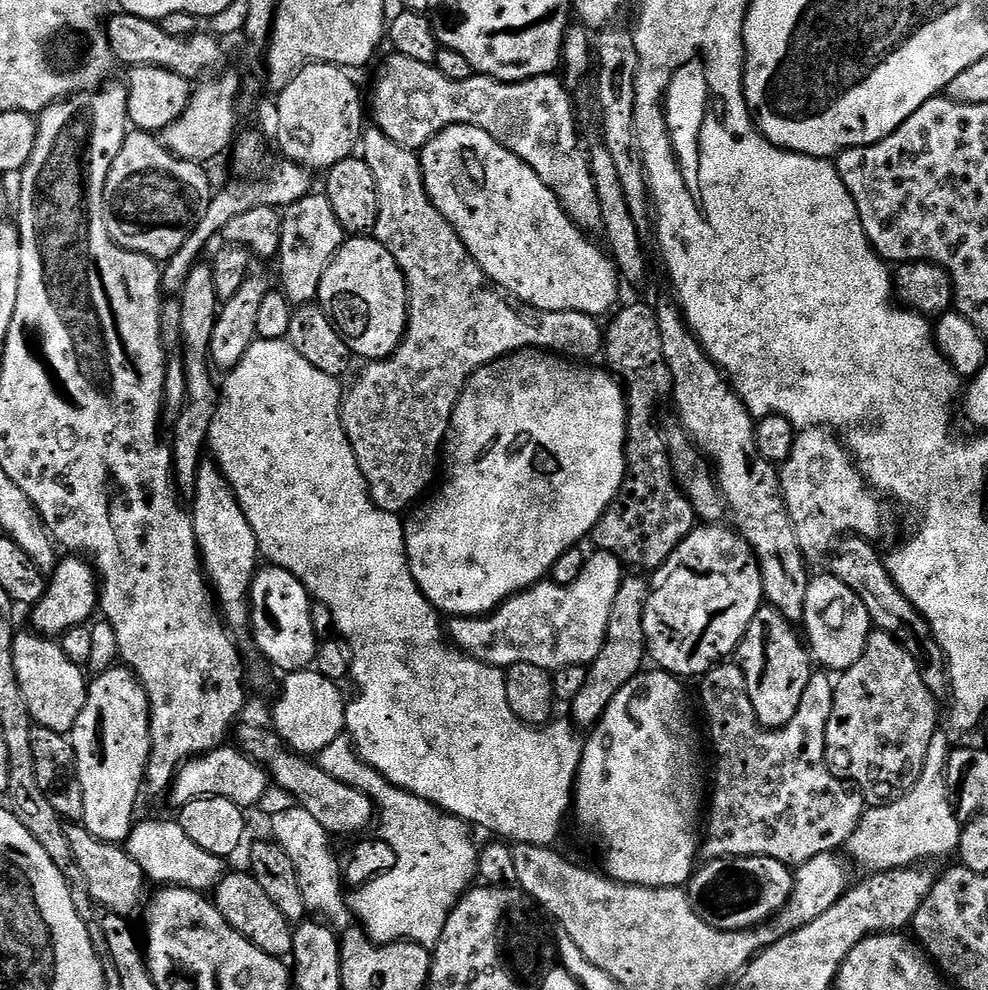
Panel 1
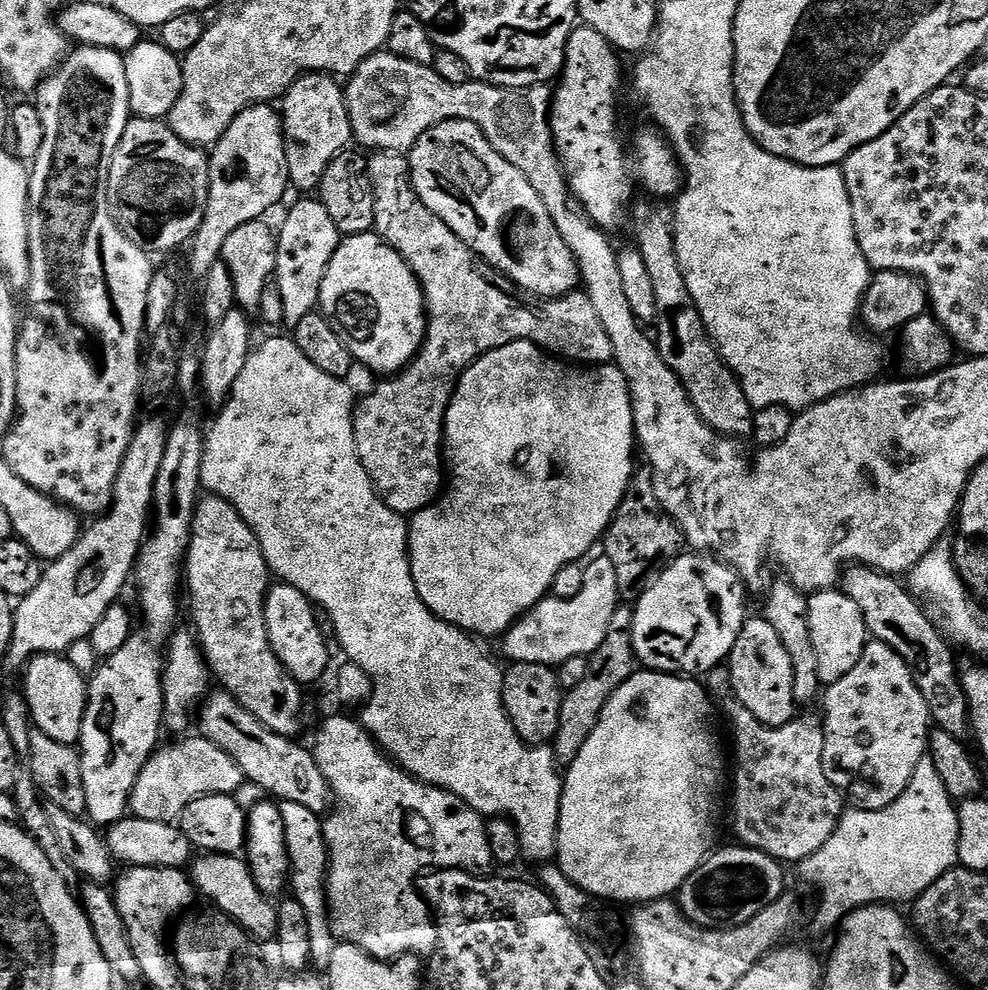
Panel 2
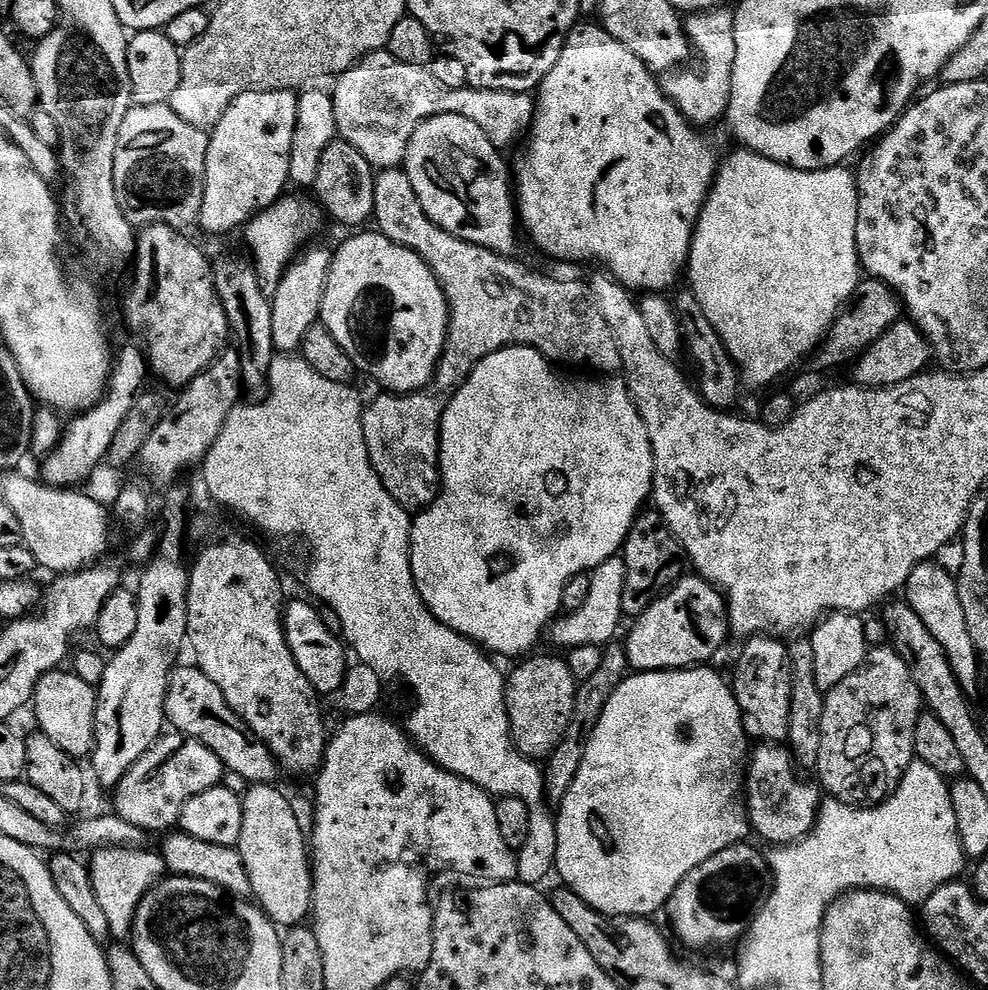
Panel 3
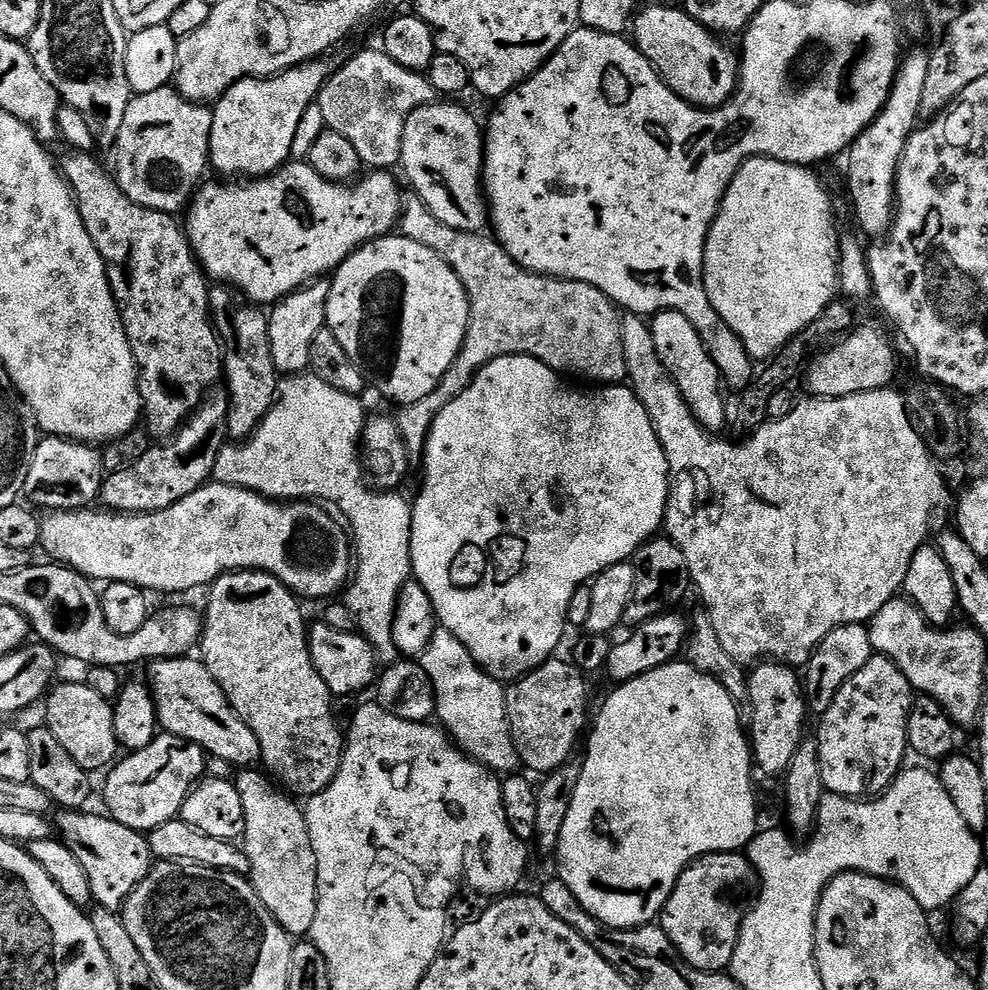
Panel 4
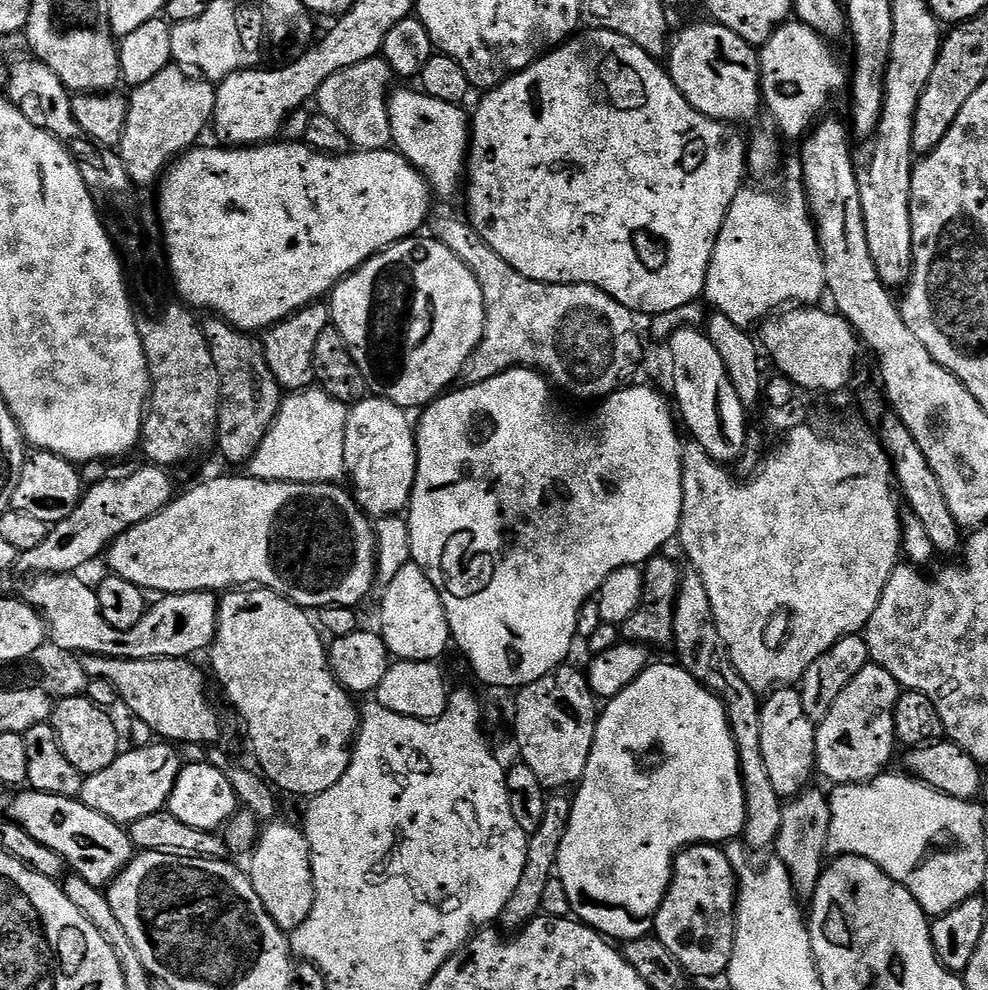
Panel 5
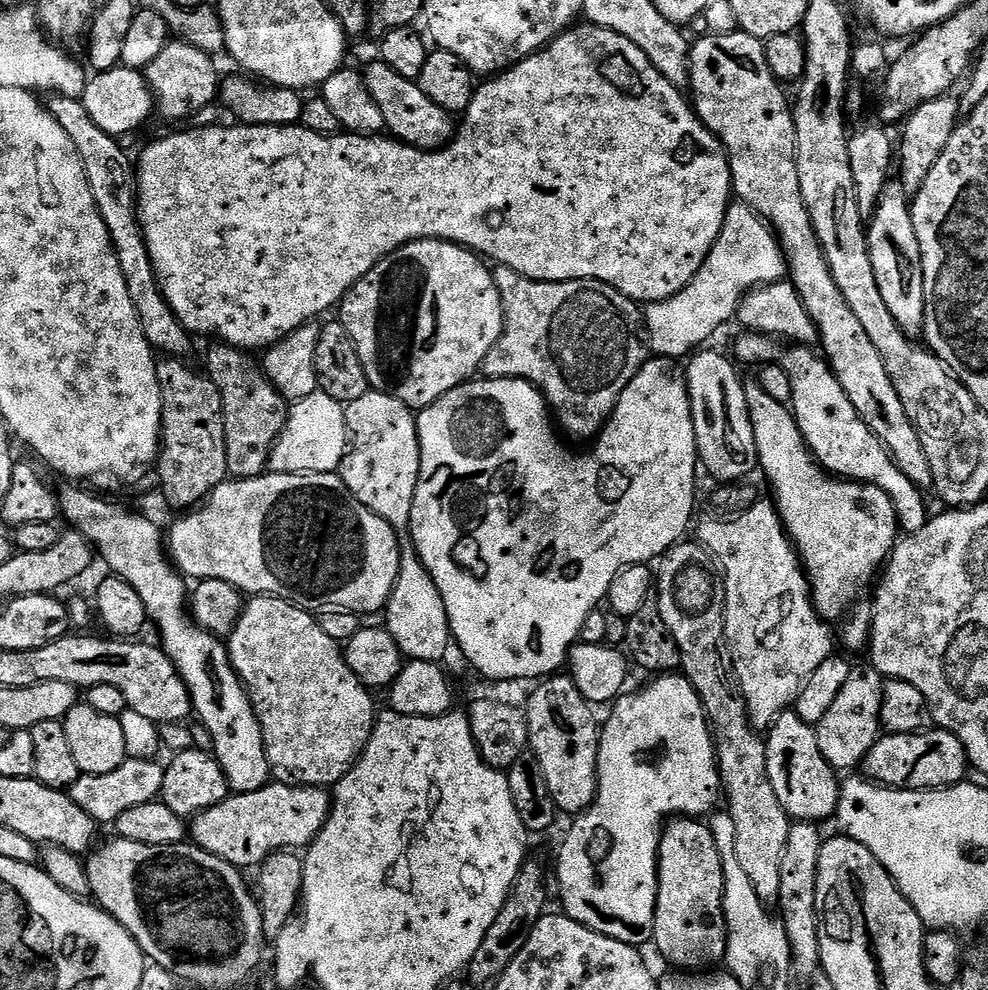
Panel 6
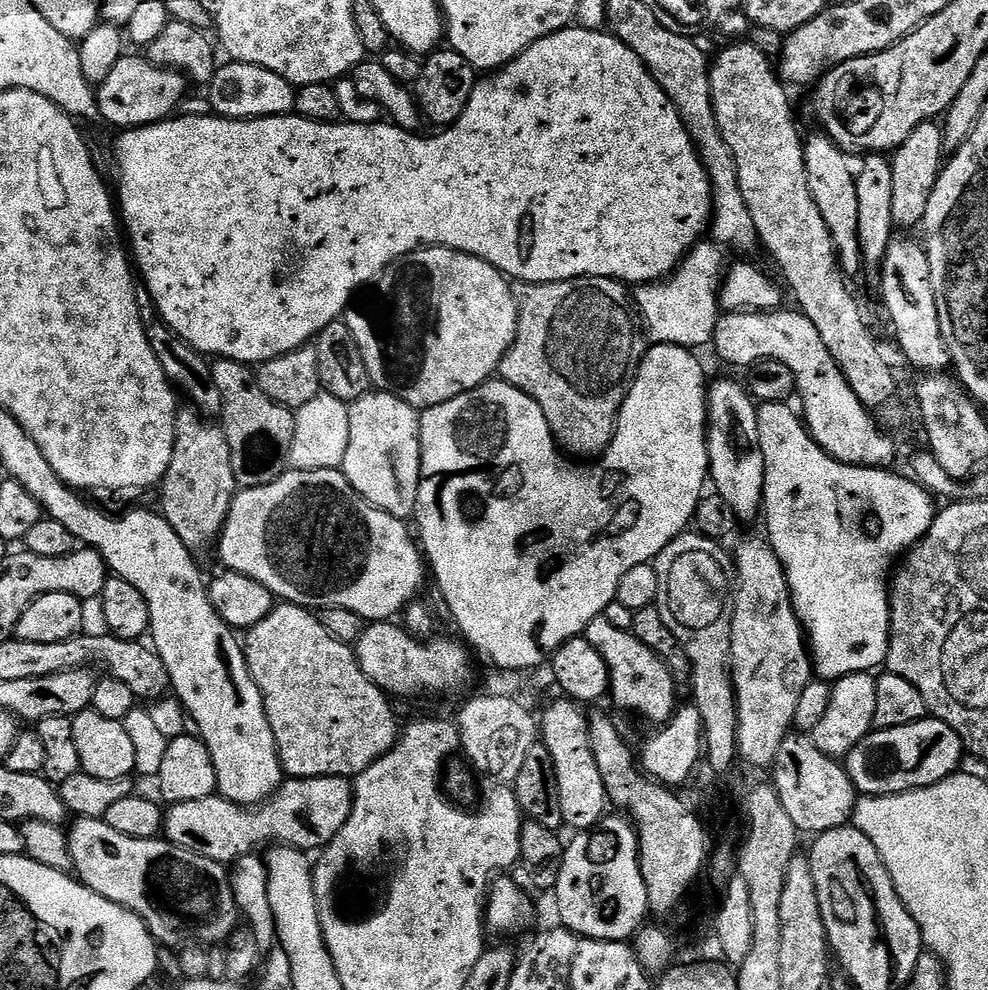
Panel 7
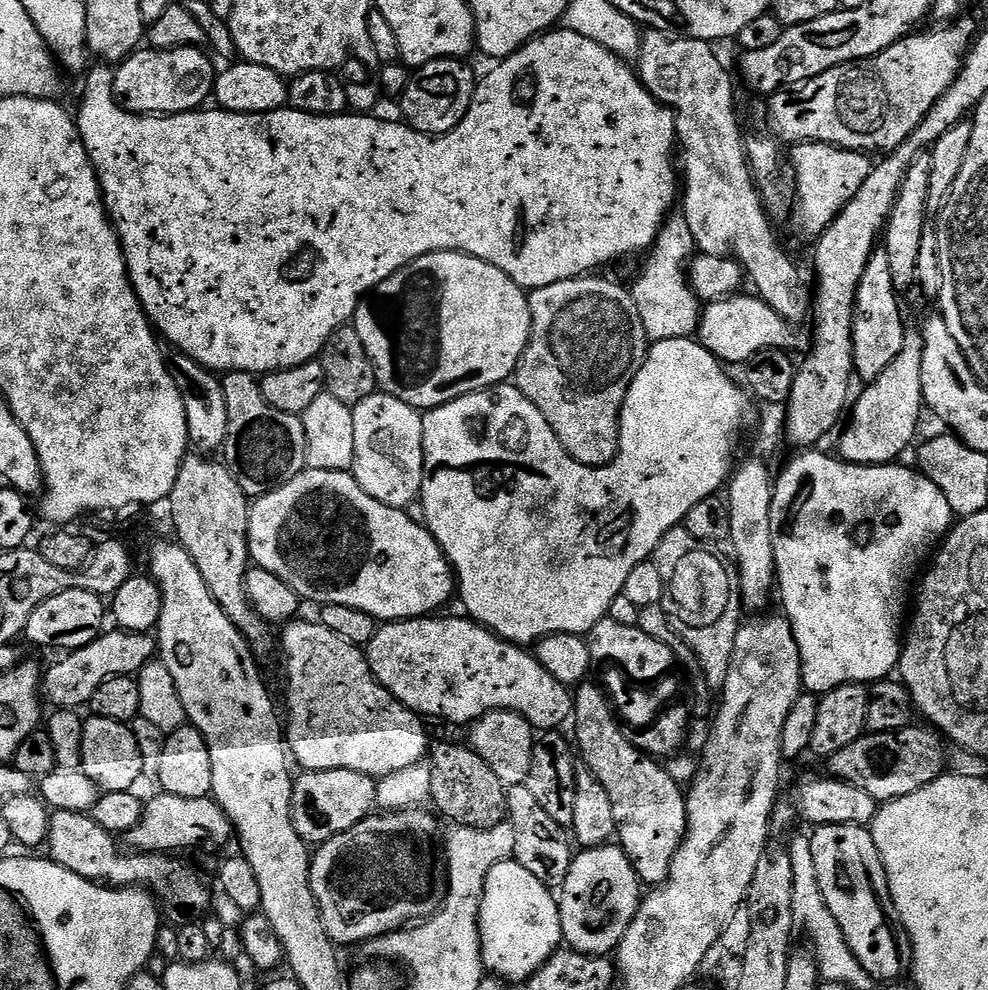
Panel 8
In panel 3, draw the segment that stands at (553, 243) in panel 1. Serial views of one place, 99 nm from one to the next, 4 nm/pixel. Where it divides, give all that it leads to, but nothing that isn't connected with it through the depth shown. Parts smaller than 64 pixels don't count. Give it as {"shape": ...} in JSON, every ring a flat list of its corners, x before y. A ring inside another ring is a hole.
{"shape":[[442,114,422,122,418,130,414,130,402,167,410,178,410,186,414,186,414,194,418,194,418,202,422,202,422,210,426,210,442,230,471,244,482,244,501,256,512,256,516,248,516,228,518,232,518,205,510,183,510,168,500,156,503,156,501,149,486,138,478,122,470,122,470,118,458,114]]}

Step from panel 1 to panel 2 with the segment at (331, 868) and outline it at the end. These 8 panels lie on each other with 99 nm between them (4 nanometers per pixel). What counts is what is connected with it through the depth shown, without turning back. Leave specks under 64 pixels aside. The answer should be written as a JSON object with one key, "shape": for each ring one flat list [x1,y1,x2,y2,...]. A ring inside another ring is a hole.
{"shape":[[282,802,279,807,284,824,285,846,287,846,289,867,292,869,290,874,290,888,294,890,292,896,302,906,302,910,305,911,306,922,309,923,313,967,318,970,326,970,330,960,333,958,333,952,338,942,335,932,332,930,331,917,328,914,328,847,325,844,323,819,319,813,307,809,306,806,302,806,298,802]]}

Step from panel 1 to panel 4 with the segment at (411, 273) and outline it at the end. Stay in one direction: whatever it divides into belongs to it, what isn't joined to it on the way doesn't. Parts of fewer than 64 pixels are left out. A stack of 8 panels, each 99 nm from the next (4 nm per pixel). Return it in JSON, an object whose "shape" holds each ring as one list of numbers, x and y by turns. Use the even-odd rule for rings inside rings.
{"shape":[[412,198,409,204,407,201,403,205,398,228,406,238,422,242,422,246,430,246,430,250,439,252,458,274,470,302,470,322,458,358,454,358,450,370,446,370,446,374,440,379,439,386,426,394,422,402,405,404,397,411,400,413,394,416,409,457,423,457,434,418,438,418,442,409,450,406,450,402,458,398,458,394,462,394,466,386,470,386,472,379,499,356,533,356,538,358,538,362,550,366,565,377,577,376,580,380,593,380,591,383,596,386,616,386,628,380,622,316,602,290,586,282,559,280,553,276,537,276,534,272,527,272,523,266,514,262,514,258,510,258,510,254,506,254,499,240,488,234,454,230,454,226,438,222,438,218,434,218,432,211,419,198]]}

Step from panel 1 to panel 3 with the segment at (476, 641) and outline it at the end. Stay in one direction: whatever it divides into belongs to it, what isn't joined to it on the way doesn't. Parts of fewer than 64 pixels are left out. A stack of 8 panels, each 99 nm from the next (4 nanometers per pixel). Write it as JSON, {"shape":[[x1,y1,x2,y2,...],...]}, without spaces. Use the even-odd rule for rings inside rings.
{"shape":[[623,555,611,556,602,566,591,573,590,594,586,602,578,610,561,615,551,625,550,637,561,650,578,646,604,646,617,639,616,631,620,628,620,620,624,616,622,610,622,590,626,586,626,566]]}

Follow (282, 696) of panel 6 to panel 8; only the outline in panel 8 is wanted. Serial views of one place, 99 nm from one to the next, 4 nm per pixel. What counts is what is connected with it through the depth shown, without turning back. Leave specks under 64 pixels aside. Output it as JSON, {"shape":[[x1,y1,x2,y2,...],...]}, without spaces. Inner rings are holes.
{"shape":[[297,618,283,629,278,636,278,652,284,655,284,704,288,707,288,720,286,716,286,743,291,759,296,760,305,772,317,772,318,770,358,770,358,774,366,774,373,778,383,778,390,774,398,774,400,770,406,770,410,766,421,763,429,755,428,732,424,729,425,721,416,713,411,712,405,704,398,702,387,690,377,682,368,665,365,649,359,644,346,642,346,638,338,638,338,634,326,630,319,622,312,624,305,618]]}

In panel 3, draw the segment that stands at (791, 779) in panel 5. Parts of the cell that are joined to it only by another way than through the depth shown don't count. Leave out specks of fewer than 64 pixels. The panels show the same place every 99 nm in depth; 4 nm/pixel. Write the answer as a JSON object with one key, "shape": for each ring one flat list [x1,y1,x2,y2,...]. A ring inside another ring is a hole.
{"shape":[[754,636,745,639,743,644,740,661,736,664,736,677,731,677,730,687,736,693,740,713,744,715,744,728,756,742,787,741,792,689,788,644,775,636]]}

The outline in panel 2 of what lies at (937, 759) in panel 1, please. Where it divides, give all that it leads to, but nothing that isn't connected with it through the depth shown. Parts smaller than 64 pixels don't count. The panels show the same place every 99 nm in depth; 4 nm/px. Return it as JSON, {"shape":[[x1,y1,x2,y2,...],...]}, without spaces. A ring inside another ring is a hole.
{"shape":[[926,758,922,762,918,762,918,770,914,770,914,774,910,778,906,790,890,806,886,806,877,812,867,812,866,809,859,806,853,807,853,809,853,812,852,809,845,811,844,815,840,817,834,834,830,834,830,840,822,846,822,850,818,850,818,854,814,854,810,858,799,861,798,864,801,874,810,883,816,884,817,890,820,891,820,909,816,912,816,924,820,928,834,927,833,929,835,929,843,921,844,917,849,916,856,908,864,908,868,904,896,902,892,900,915,902,923,892,930,890,930,886,934,886,934,882,938,882,938,878,942,878,942,874,946,874,952,868,957,867,958,864,958,830,960,829,958,826,958,808,950,798,946,786,942,786,942,777,939,776,938,770,934,767,934,762,931,758]]}

